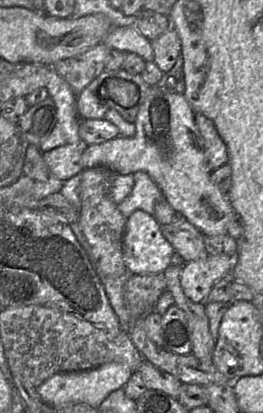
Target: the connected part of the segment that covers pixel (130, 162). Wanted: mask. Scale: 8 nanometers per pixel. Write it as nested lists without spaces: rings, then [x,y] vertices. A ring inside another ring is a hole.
[[[151,86],[134,122],[135,134],[84,146],[83,170],[105,167],[121,175],[144,171],[159,186],[170,206],[204,235],[227,234],[229,224],[237,214],[226,189],[211,179],[211,171],[200,145],[195,114],[183,94],[169,93]]]

